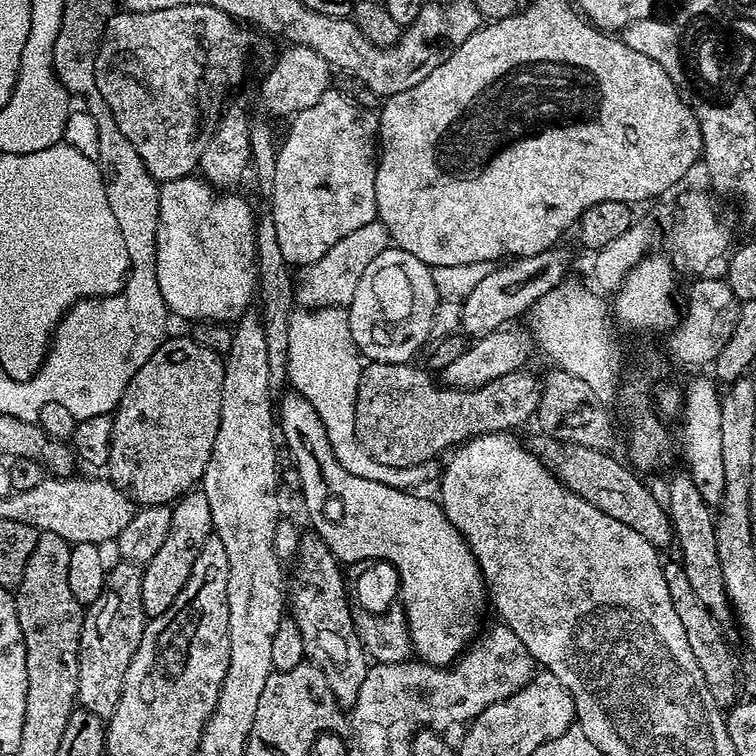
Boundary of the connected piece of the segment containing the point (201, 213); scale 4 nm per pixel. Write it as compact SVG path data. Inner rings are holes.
M199 175L184 176L181 180L165 180L159 185L160 209L158 210L158 230L156 231L156 277L158 278L158 290L162 290L162 298L169 313L173 317L181 316L187 322L199 322L201 320L214 320L217 322L235 322L253 307L253 302L258 296L257 256L256 256L256 220L257 213L253 205L248 205L236 194L221 194L213 188L207 180Z

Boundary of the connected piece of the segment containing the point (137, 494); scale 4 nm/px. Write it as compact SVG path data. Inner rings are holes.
M187 335L174 336L165 339L160 348L150 354L138 374L134 374L112 416L112 445L106 476L140 506L171 505L193 486L199 485L204 478L206 462L210 462L214 450L214 438L218 438L223 359L214 350L198 346L198 342Z

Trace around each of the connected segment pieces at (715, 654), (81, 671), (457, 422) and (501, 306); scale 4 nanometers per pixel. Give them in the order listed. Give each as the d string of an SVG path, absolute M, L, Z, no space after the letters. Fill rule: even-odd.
M665 563L664 573L666 586L670 586L670 602L674 602L674 610L686 630L690 650L694 653L694 659L698 661L698 667L702 669L702 678L706 678L706 686L710 686L710 695L714 697L714 702L718 702L720 708L727 710L734 707L742 696L742 676L738 671L738 660L736 664L735 658L732 657L732 648L728 645L727 638L720 633L721 625L712 617L710 610L702 606L702 598L694 594L683 564Z
M116 562L107 569L104 589L93 604L87 605L80 635L78 654L79 707L90 710L101 718L107 718L118 710L118 698L122 698L122 686L126 682L126 670L142 642L146 617L142 606L141 565Z
M373 360L365 363L360 370L358 394L354 401L354 430L366 454L385 466L400 468L428 464L439 452L447 453L453 445L459 446L473 437L496 432L511 433L516 430L512 428L520 428L527 420L531 421L538 410L542 384L528 370L502 374L502 378L494 378L494 382L486 382L481 388L449 388L437 383L427 367L415 368L414 365L412 362L387 364Z
M563 247L547 248L537 256L522 256L511 261L509 268L495 267L482 282L470 291L461 303L461 329L469 338L479 338L501 331L511 320L522 317L543 295L549 295L563 283L568 272L568 256Z

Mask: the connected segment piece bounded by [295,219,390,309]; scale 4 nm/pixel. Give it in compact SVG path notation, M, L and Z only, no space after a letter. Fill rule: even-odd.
M379 219L371 220L366 226L358 226L358 230L346 234L318 262L303 265L300 278L295 281L295 299L305 308L330 308L347 306L354 298L354 290L358 290L358 281L362 279L362 270L378 258L390 246L390 237L386 226Z

